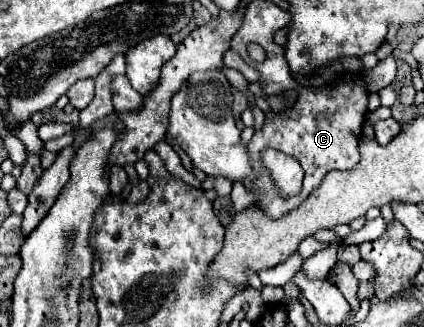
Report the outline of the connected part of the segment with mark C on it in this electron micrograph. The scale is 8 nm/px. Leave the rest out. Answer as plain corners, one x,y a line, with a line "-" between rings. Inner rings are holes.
359,74
345,76
345,80
325,86
325,88
303,88
299,90
299,100
289,112
267,116
265,126
253,134
247,150
251,158
251,166
255,170
255,180
243,182
245,188
257,194
255,206
271,219
279,219
284,214
297,208
311,190
323,180
323,176
331,170
345,170
353,168
359,162
359,140
361,140
361,126
367,114
369,96
365,92
363,80
-
275,148
299,160
303,168
303,190
293,198
279,198
267,170
261,164
261,150

